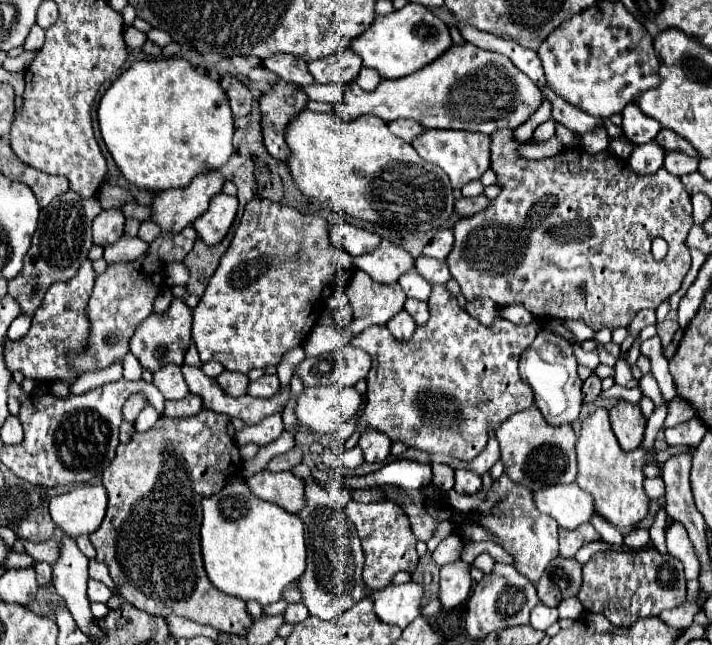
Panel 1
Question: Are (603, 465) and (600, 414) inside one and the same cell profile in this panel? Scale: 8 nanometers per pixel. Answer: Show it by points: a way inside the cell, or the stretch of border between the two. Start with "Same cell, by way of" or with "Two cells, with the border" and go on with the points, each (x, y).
Same cell, by way of (600, 464)

